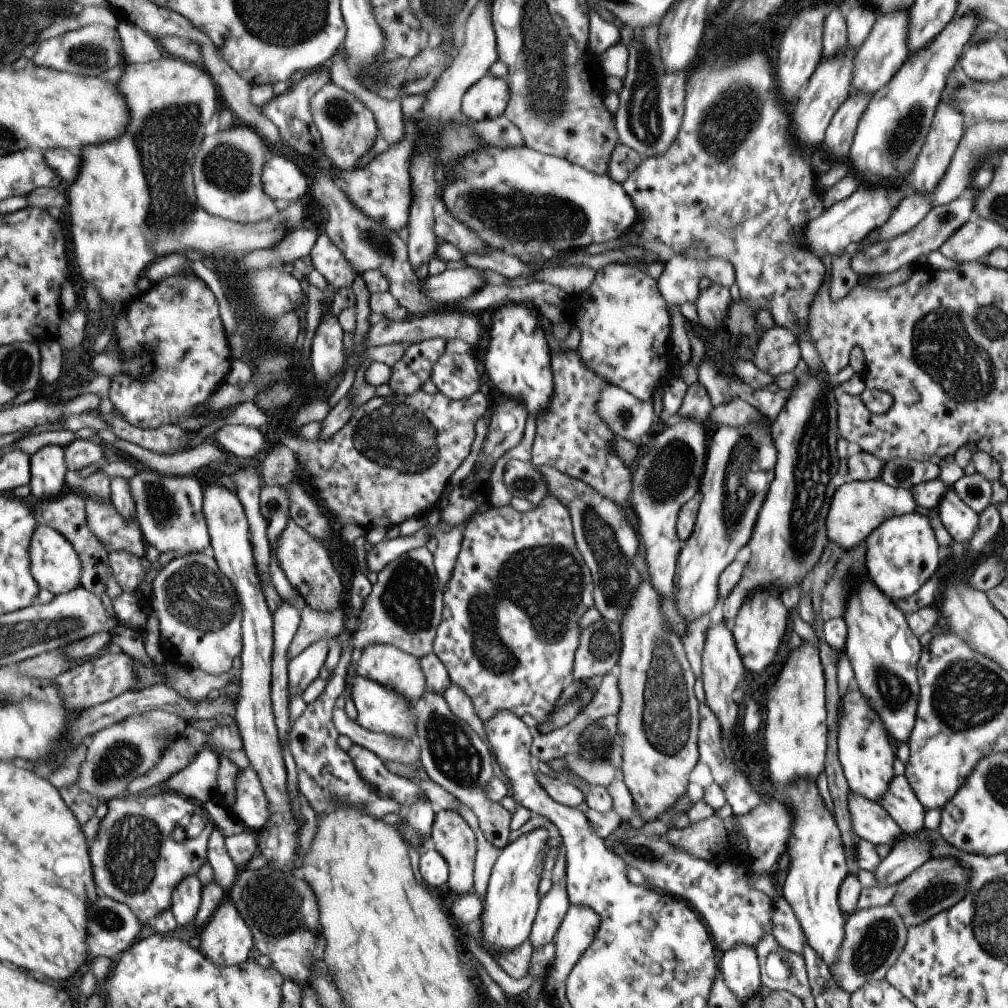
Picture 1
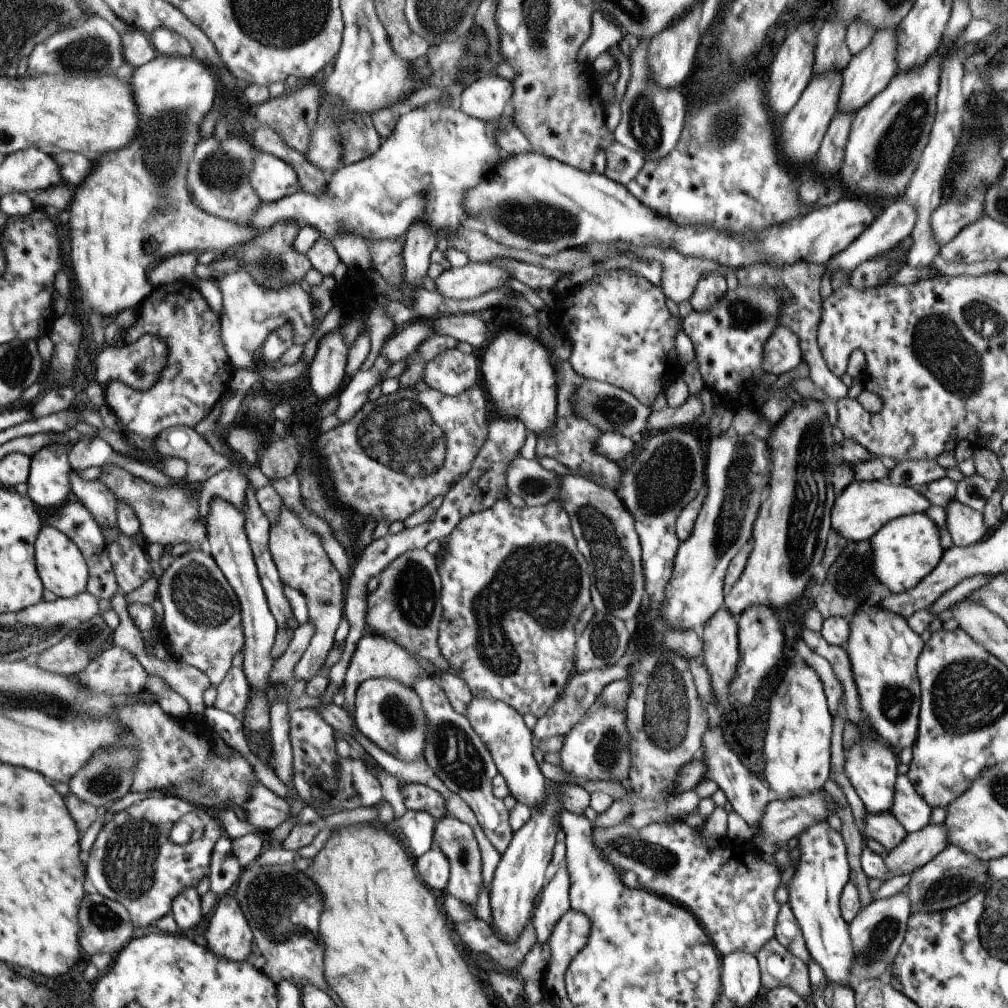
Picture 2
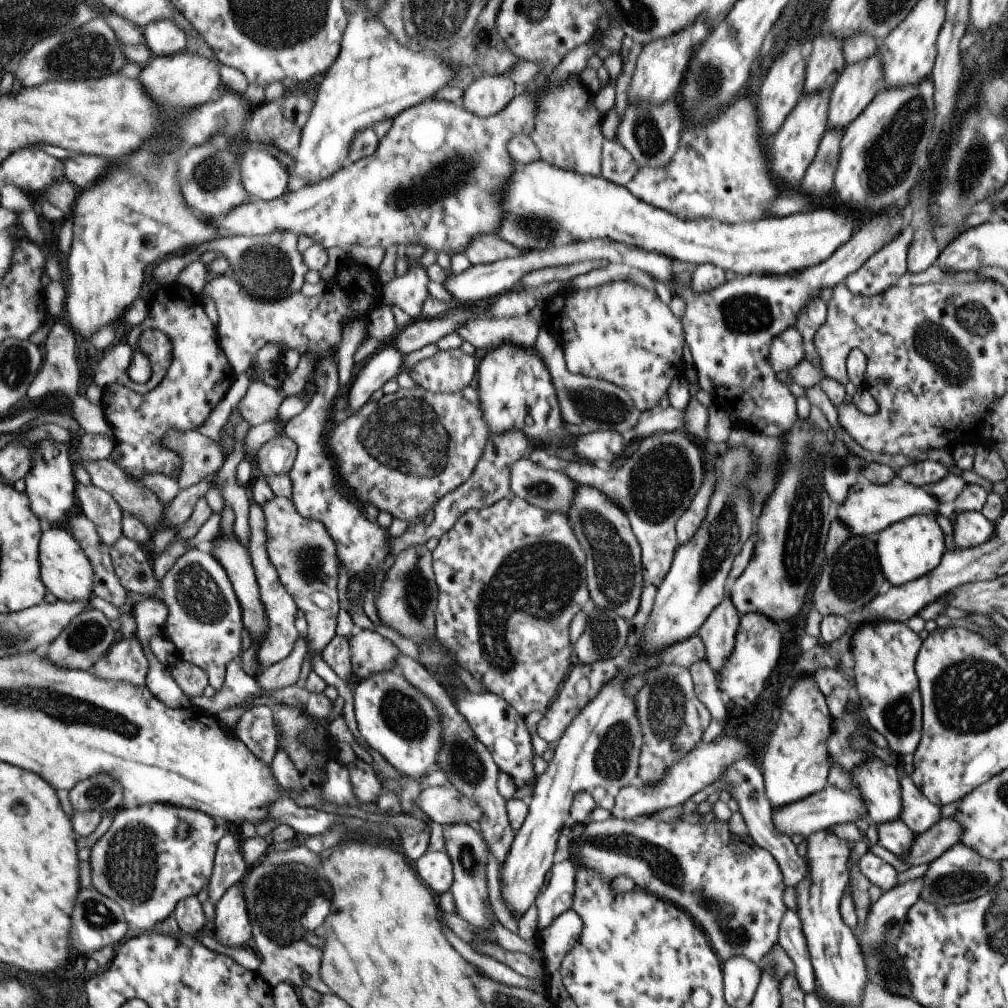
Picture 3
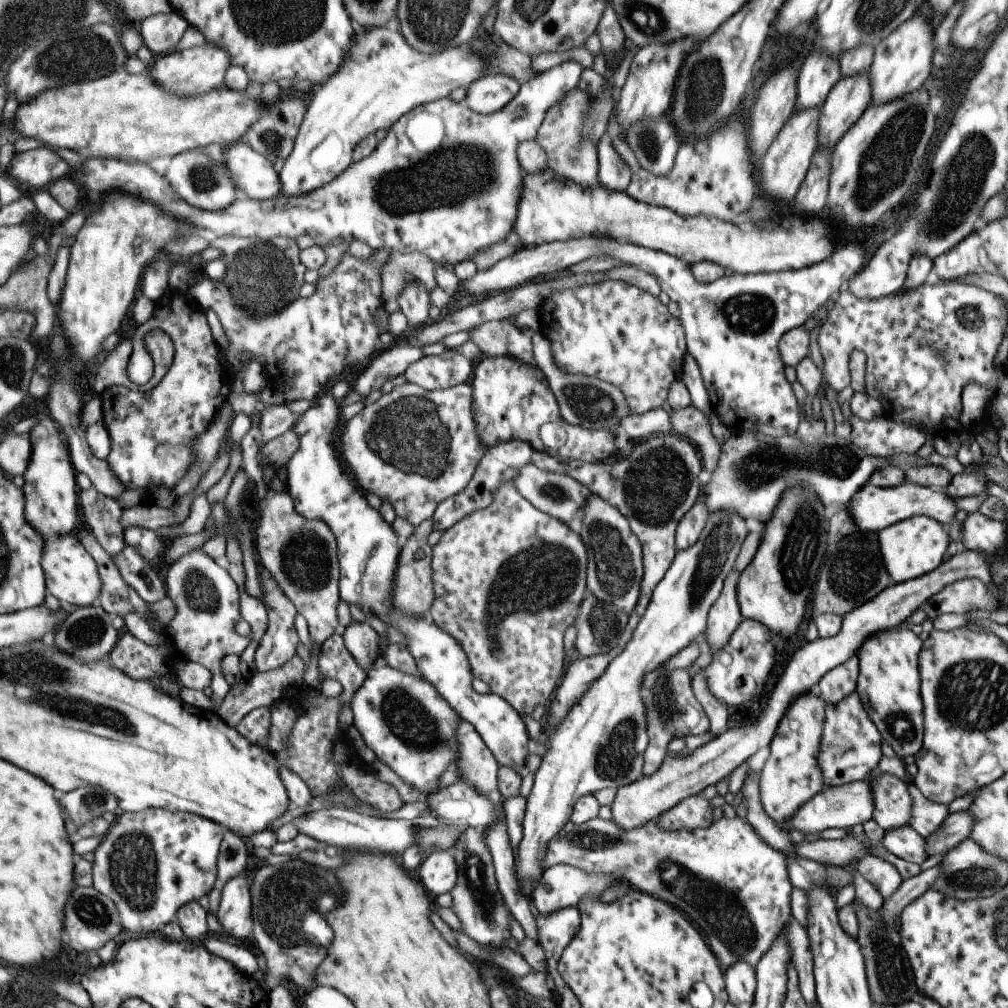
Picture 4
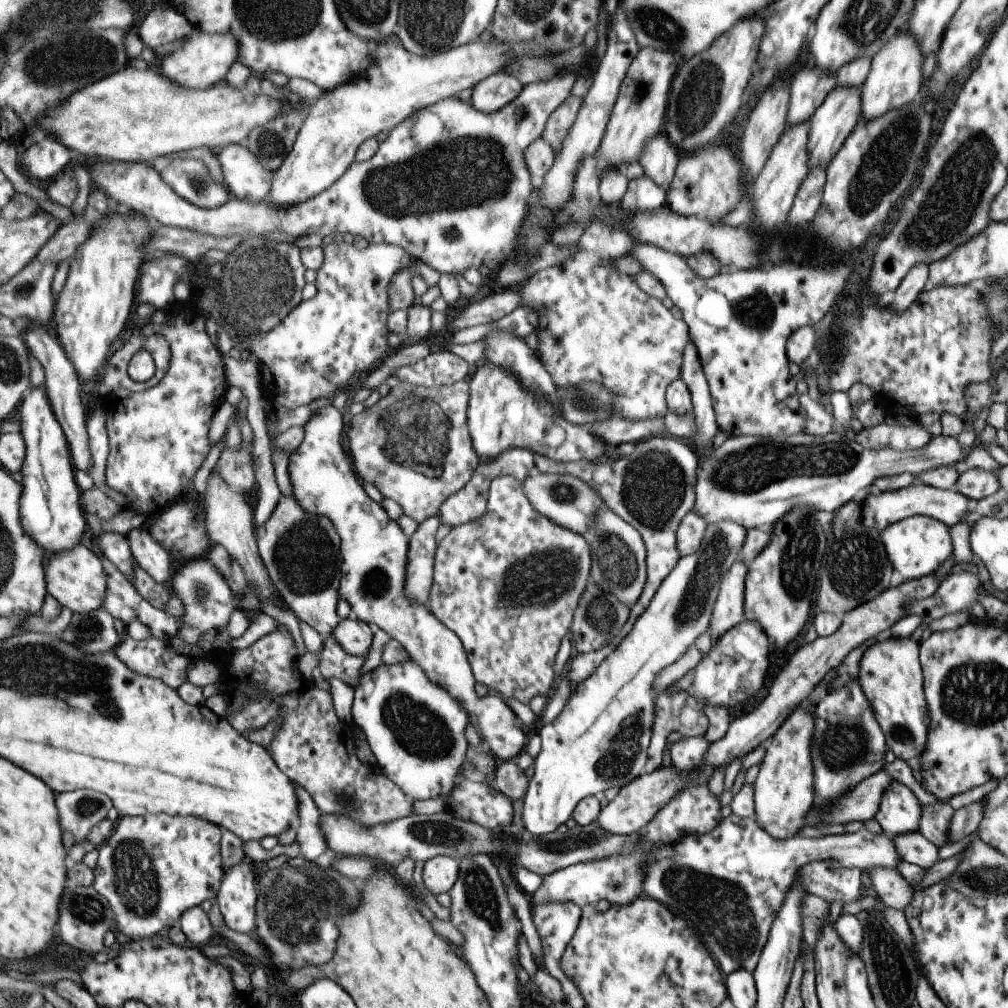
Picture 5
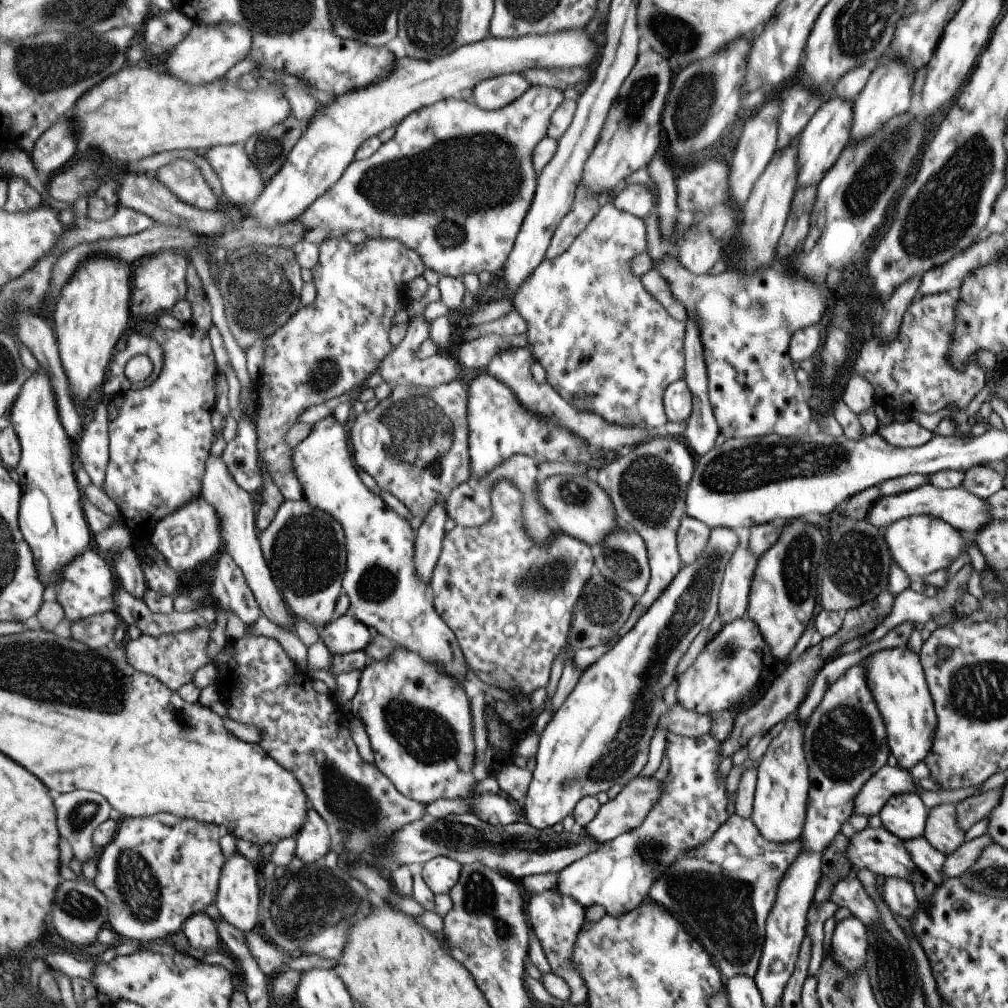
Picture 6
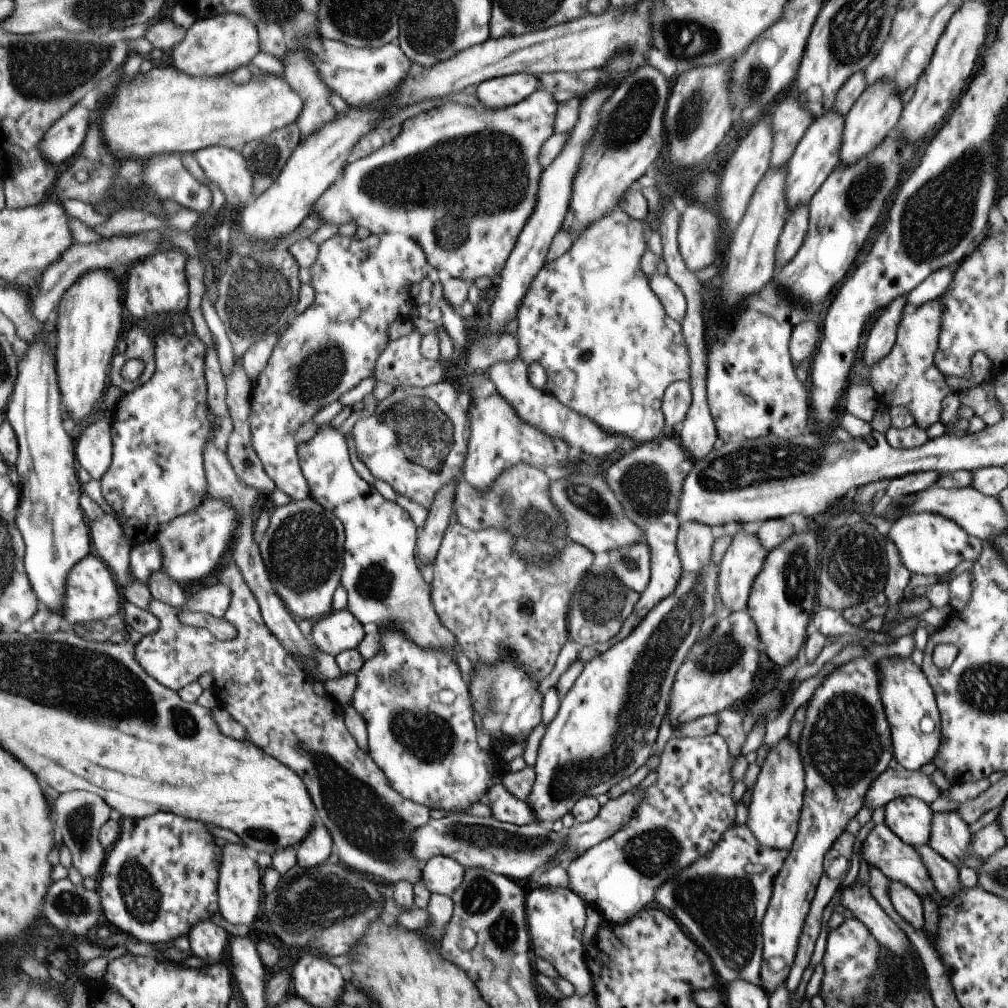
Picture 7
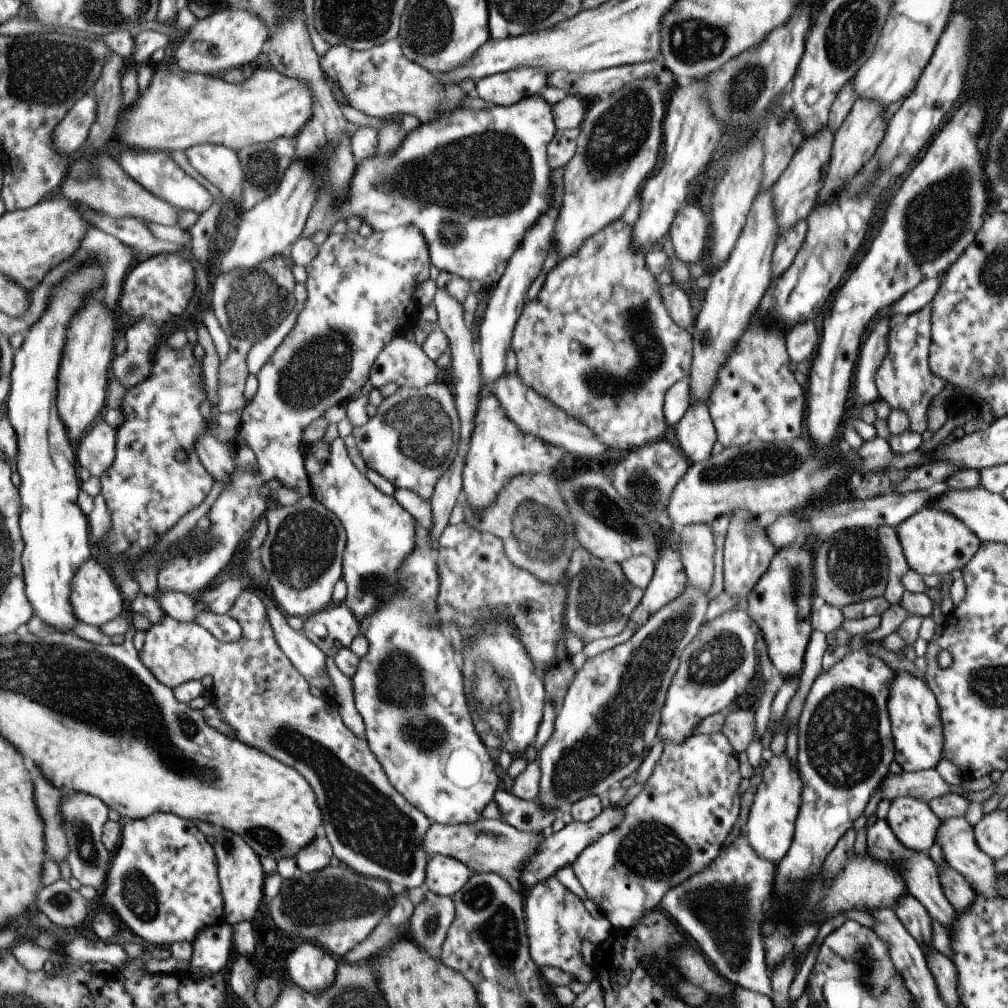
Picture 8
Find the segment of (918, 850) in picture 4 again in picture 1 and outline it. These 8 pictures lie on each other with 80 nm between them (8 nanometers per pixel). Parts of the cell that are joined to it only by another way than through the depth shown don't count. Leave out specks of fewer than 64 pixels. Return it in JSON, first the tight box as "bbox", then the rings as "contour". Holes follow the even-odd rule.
{"bbox":[846,788,903,846],"contour":[[[849,788],[846,803],[852,831],[857,838],[874,845],[888,844],[889,846],[895,840],[899,840],[903,832],[881,805],[867,800]]]}

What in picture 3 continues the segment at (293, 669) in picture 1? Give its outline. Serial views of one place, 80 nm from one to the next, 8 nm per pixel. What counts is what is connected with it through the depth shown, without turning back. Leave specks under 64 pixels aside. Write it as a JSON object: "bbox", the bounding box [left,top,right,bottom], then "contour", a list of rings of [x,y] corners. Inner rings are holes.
{"bbox":[263,497,342,654],"contour":[[[275,497],[271,502],[264,504],[263,506],[266,519],[267,519],[267,532],[268,532],[268,555],[271,562],[275,565],[275,568],[280,574],[280,578],[283,584],[287,587],[289,594],[293,596],[299,609],[305,612],[310,629],[308,632],[308,646],[311,647],[310,654],[321,654],[327,646],[331,644],[331,641],[337,637],[337,616],[339,616],[339,610],[342,606],[339,605],[339,581],[340,581],[340,558],[338,555],[338,546],[335,539],[332,537],[327,527],[315,519],[305,518],[295,508],[295,503],[290,499]],[[315,592],[323,592],[327,594],[332,603],[327,608],[319,608],[315,602],[313,602],[313,594]]]}

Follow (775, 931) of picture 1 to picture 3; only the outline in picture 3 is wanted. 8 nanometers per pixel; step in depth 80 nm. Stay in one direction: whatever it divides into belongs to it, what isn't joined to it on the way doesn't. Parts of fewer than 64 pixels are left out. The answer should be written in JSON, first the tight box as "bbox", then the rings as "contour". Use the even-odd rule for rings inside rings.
{"bbox":[776,910,815,994],"contour":[[[786,910],[781,922],[776,944],[793,962],[794,976],[804,994],[814,994],[815,980],[810,962],[809,950],[799,918],[793,910]]]}

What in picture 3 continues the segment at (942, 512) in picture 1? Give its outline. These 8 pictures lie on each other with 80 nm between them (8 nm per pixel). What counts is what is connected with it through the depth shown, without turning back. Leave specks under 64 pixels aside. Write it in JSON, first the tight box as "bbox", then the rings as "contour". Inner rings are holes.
{"bbox":[950,511,995,548],"contour":[[[965,511],[950,517],[953,542],[957,548],[973,548],[991,538],[995,524],[989,522],[981,511]]]}

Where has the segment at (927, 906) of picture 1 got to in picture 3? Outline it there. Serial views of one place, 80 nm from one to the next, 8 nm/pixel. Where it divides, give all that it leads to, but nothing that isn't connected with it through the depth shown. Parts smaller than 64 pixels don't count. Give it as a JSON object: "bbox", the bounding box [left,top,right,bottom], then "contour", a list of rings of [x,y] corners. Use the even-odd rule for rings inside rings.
{"bbox":[918,842,1001,904],"contour":[[[961,842],[945,850],[941,856],[931,862],[923,874],[923,888],[918,900],[929,904],[958,904],[978,898],[986,894],[1001,880],[999,862],[979,856],[975,850],[967,849]]]}

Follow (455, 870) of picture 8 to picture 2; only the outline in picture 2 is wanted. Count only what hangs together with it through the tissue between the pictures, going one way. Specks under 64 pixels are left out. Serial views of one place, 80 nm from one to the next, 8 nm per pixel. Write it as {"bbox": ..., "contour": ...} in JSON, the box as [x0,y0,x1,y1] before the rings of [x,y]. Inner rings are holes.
{"bbox":[416,848,450,893],"contour":[[[439,848],[429,849],[423,856],[416,859],[420,877],[432,889],[446,893],[450,881],[450,860]]]}

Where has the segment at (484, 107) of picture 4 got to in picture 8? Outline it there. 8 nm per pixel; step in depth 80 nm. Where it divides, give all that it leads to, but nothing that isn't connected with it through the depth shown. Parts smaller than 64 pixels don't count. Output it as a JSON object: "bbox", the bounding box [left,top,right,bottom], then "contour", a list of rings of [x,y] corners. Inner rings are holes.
{"bbox":[473,67,546,106],"contour":[[[519,67],[478,80],[473,95],[491,106],[514,105],[522,98],[540,94],[546,87],[546,76],[540,68]]]}

